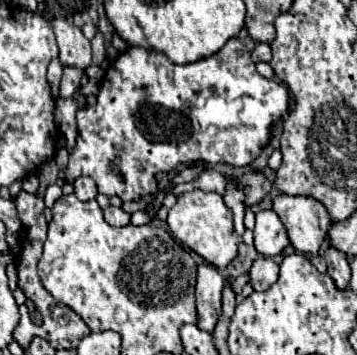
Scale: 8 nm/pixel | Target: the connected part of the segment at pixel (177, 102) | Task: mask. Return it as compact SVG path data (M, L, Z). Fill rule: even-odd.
M232 37L220 51L194 63L176 65L164 53L130 47L106 71L94 105L84 105L76 111L78 137L70 153L64 177L72 183L80 175L96 181L98 191L106 197L118 195L122 201L138 201L158 189L156 173L174 171L182 165L196 161L202 163L228 163L234 167L250 165L268 145L272 125L284 117L290 105L288 89L274 79L266 79L256 71L250 51ZM214 99L212 119L202 125L198 111Z

